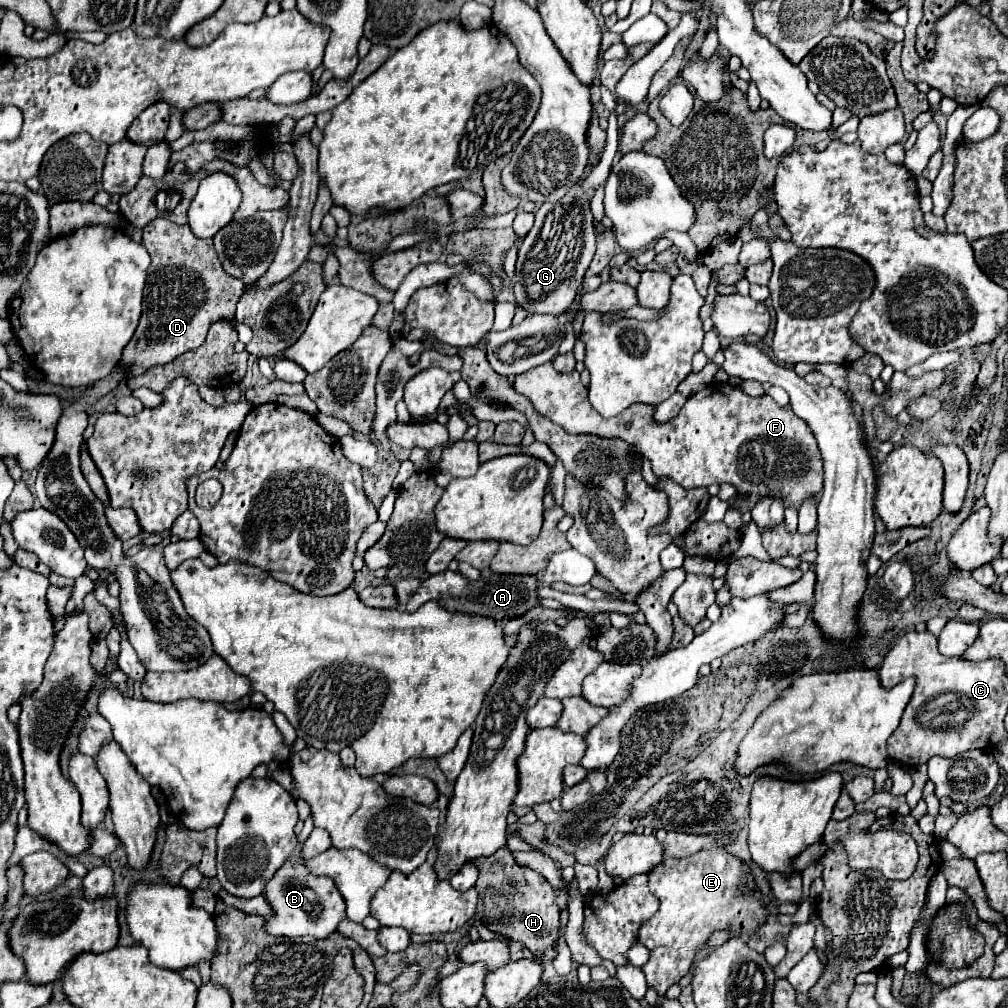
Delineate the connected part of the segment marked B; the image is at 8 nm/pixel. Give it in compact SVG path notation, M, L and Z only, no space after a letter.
M312 815L304 821L304 829L298 835L298 847L292 855L292 859L296 859L296 863L292 863L292 859L288 859L288 863L284 867L280 867L280 871L276 871L276 875L268 881L268 887L264 889L268 903L274 909L274 917L266 921L266 929L270 935L286 935L286 937L302 937L302 935L312 935L316 939L324 939L328 937L328 933L336 931L336 927L340 925L340 921L346 917L346 903L340 895L340 891L336 889L334 881L328 877L312 877L308 871L304 871L304 867L300 867L302 857L300 857L300 843L312 833L314 829L314 821Z

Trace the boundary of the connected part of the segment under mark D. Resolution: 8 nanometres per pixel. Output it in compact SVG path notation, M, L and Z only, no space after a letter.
M154 219L142 229L142 245L152 255L152 267L148 269L148 283L144 287L142 319L120 359L126 379L142 375L152 367L164 367L178 355L198 349L212 323L234 319L236 303L244 293L244 281L230 277L222 269L212 239L196 237L190 225Z

